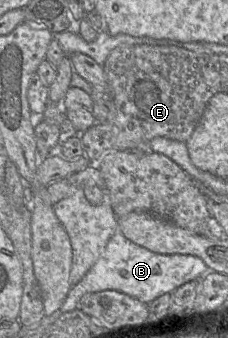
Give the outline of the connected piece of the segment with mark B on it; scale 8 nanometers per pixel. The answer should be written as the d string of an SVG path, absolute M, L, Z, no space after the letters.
M118 230L109 239L103 253L86 275L70 288L60 312L78 308L79 301L85 294L103 290L120 291L149 304L160 295L205 276L209 271L203 260L197 256L155 253L133 243Z

